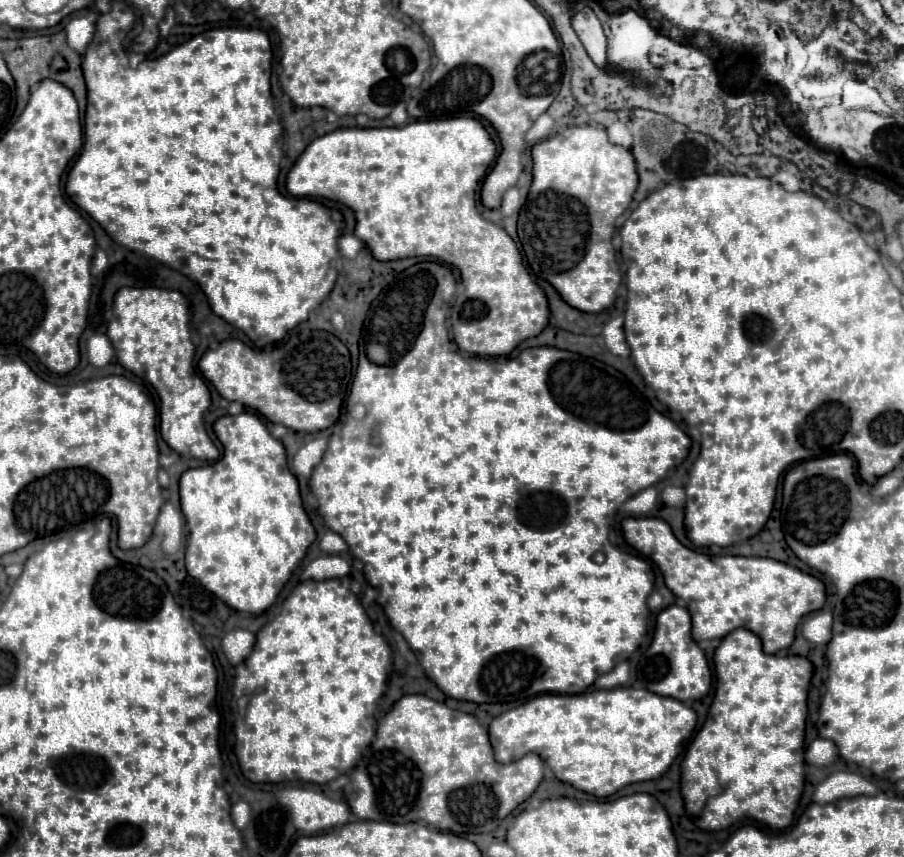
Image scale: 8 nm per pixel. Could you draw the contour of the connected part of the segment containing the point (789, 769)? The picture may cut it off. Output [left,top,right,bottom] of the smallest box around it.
[682,628,814,831]

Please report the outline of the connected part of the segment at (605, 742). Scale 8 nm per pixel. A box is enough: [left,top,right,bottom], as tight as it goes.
[488,688,696,798]

